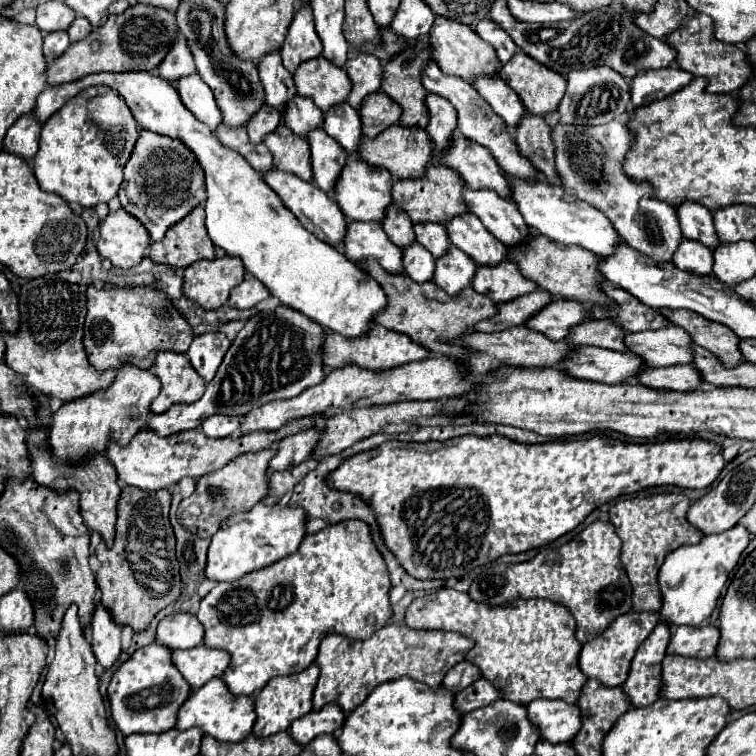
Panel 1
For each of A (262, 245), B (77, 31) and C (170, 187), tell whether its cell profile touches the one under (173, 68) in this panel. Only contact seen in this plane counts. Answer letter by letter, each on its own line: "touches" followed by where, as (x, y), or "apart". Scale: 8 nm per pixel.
A: touches (167, 80)
B: apart
C: apart

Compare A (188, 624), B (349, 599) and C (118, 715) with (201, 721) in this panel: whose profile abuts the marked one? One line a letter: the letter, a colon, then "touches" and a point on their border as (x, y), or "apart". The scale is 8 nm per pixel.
A: apart
B: touches (232, 692)
C: touches (179, 708)

